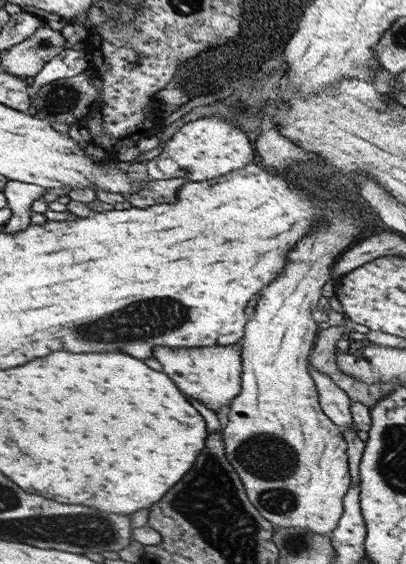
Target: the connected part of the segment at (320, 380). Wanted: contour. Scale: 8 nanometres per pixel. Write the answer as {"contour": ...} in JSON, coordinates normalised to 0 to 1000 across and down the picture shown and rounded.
{"contour":[[[761,645],[756,660],[773,676],[783,716],[800,738],[810,739],[840,762],[860,759],[860,755],[869,759],[869,743],[860,730],[862,711],[847,702],[847,697],[815,677],[810,667],[771,658]]]}

